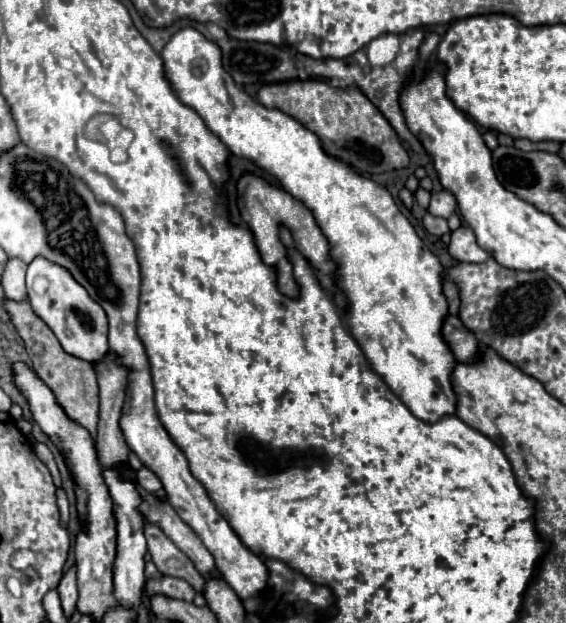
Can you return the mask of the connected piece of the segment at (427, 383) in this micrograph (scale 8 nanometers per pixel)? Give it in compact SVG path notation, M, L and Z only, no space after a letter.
M184 28L176 32L164 46L162 60L166 78L170 80L178 98L202 116L206 126L228 146L228 150L256 162L262 170L276 176L284 190L312 210L318 226L330 240L332 258L338 264L336 276L348 298L348 310L344 314L346 326L354 340L362 346L372 370L386 380L386 384L394 390L394 394L398 394L398 398L402 398L416 418L434 424L438 418L442 418L442 414L456 414L458 398L454 394L450 374L454 374L454 366L458 362L454 354L450 354L450 346L442 342L442 334L438 334L438 326L442 326L442 318L448 314L448 300L442 292L446 276L444 266L420 240L406 216L398 210L390 192L380 184L358 176L344 162L330 158L322 150L318 136L312 130L306 130L306 126L292 116L280 110L268 110L266 106L254 102L222 68L220 48L206 40L198 30Z

